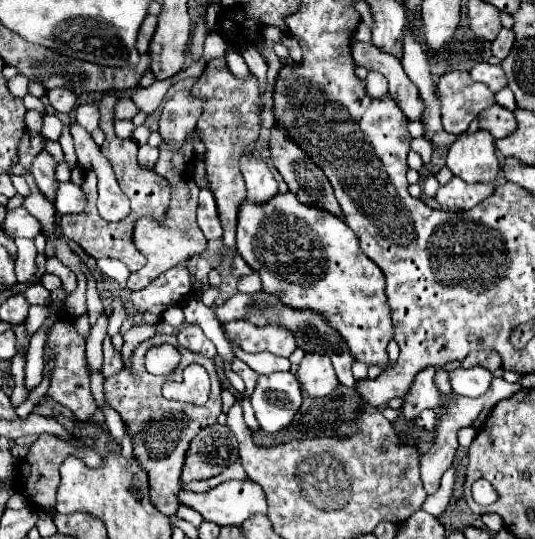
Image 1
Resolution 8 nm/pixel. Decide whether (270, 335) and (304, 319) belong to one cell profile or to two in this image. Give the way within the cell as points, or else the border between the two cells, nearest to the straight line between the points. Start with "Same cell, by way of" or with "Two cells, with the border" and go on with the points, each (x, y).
Two cells, with the border (223, 326), (227, 322), (237, 320), (246, 320), (260, 327), (268, 325), (282, 326), (293, 335), (296, 349)

